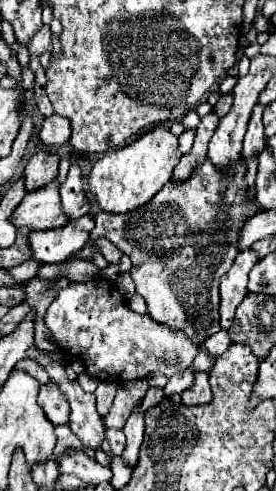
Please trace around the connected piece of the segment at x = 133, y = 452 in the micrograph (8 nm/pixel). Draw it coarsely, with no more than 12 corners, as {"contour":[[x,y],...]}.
{"contour":[[140,402],[124,426],[126,450],[122,458],[136,466],[142,444],[144,412]]}

